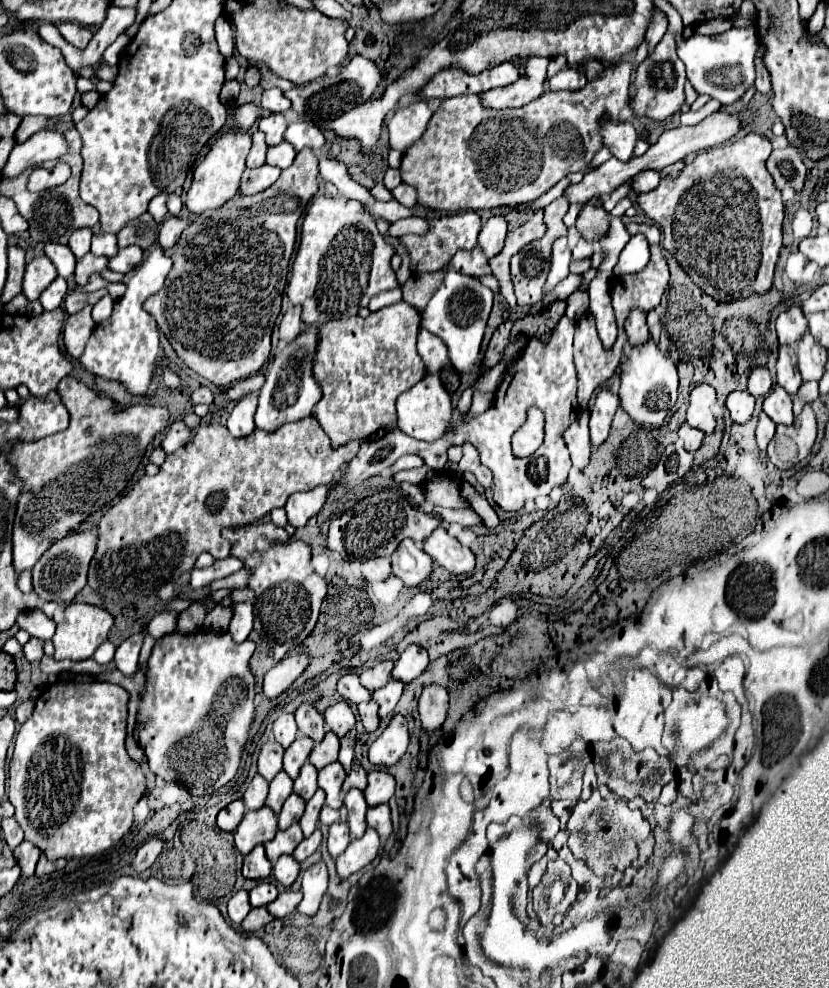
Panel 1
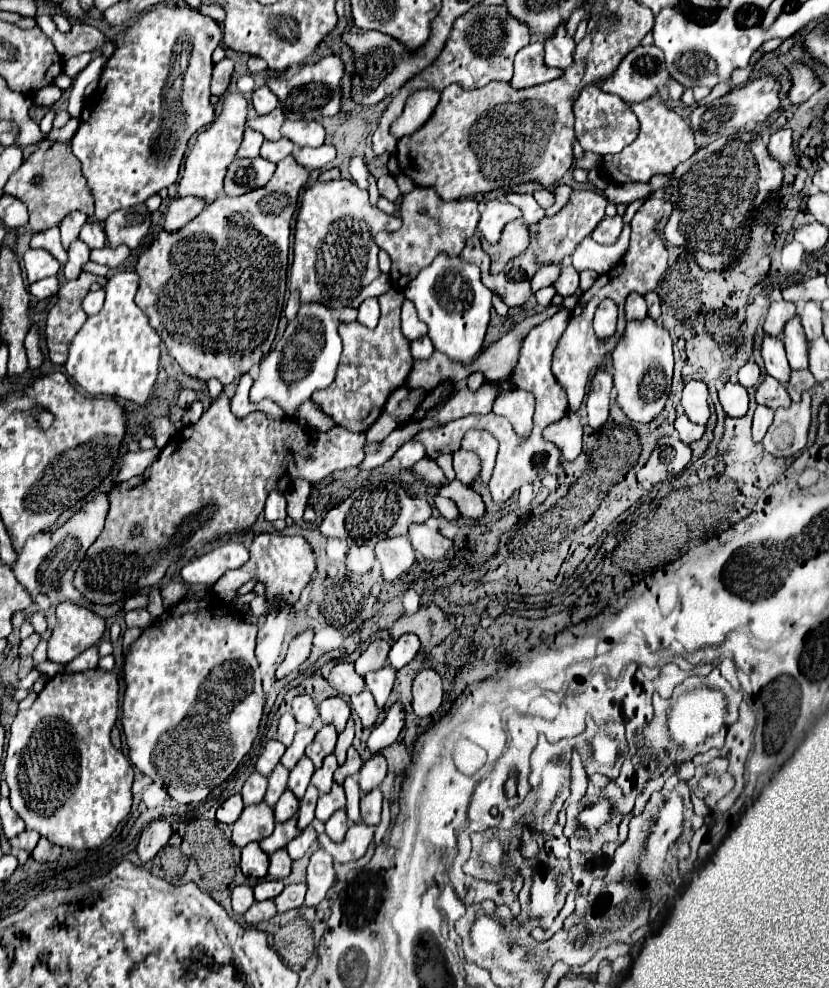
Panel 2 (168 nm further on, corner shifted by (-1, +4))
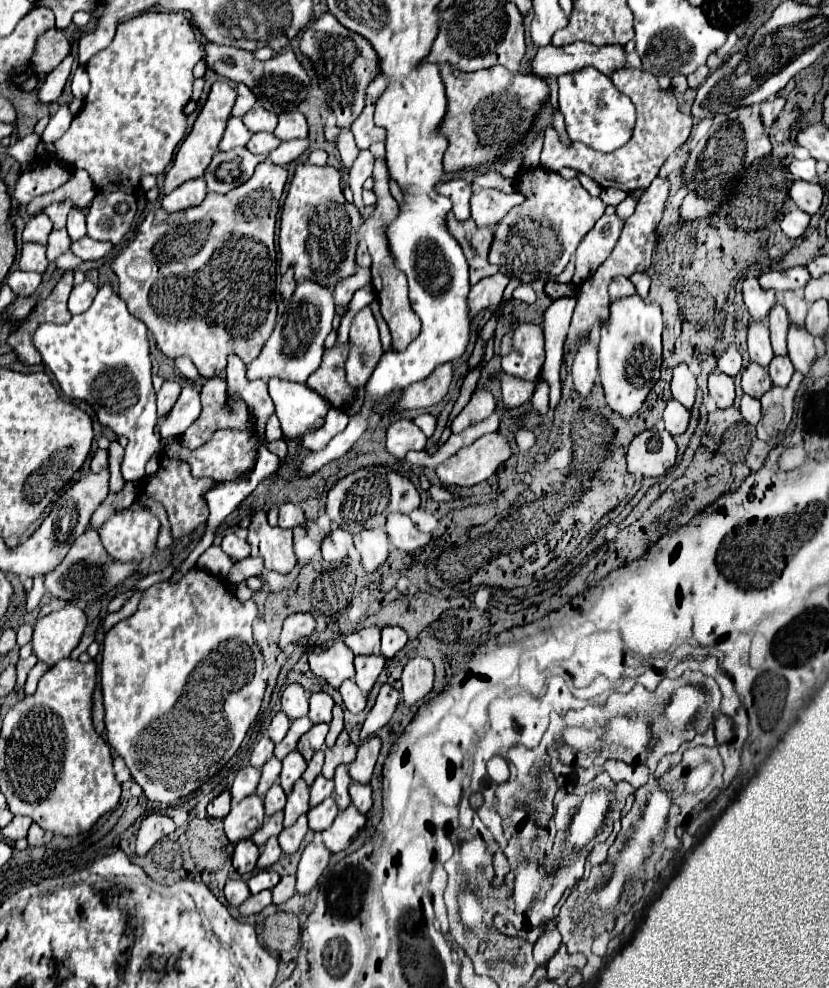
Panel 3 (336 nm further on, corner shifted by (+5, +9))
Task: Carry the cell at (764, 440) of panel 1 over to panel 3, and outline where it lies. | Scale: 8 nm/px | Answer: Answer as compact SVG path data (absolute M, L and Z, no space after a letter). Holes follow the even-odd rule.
M744 395L742 401L740 401L740 411L742 411L742 417L750 423L750 425L758 425L760 421L760 401L754 399L754 397L748 397Z

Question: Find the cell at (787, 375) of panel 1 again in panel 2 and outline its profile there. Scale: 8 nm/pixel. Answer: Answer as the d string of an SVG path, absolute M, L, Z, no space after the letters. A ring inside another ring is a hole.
M764 336L760 352L762 352L766 372L782 384L788 382L788 374L792 370L788 366L788 360L784 358L784 344L780 342L780 338L778 336Z

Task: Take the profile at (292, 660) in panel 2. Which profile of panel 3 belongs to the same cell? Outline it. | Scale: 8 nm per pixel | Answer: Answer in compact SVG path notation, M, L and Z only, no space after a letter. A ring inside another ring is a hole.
M294 613L290 615L286 621L284 621L284 627L282 627L282 635L280 635L280 643L278 647L280 649L286 649L288 645L304 639L304 637L310 637L312 631L314 631L314 617L310 613Z

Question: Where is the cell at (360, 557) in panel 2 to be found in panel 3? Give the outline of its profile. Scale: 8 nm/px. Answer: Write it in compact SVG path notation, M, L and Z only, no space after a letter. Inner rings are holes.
M334 529L330 533L330 537L326 537L322 541L322 557L330 563L336 563L336 561L342 561L348 557L348 551L354 547L354 541L352 541L352 535L344 529Z

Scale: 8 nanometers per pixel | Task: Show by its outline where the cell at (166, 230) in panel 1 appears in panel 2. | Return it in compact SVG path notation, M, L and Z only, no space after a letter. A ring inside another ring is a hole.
M186 196L186 198L174 198L168 206L166 212L166 222L164 222L164 230L168 232L176 232L180 226L188 224L190 220L194 220L202 208L206 206L206 200L196 198L196 196Z

